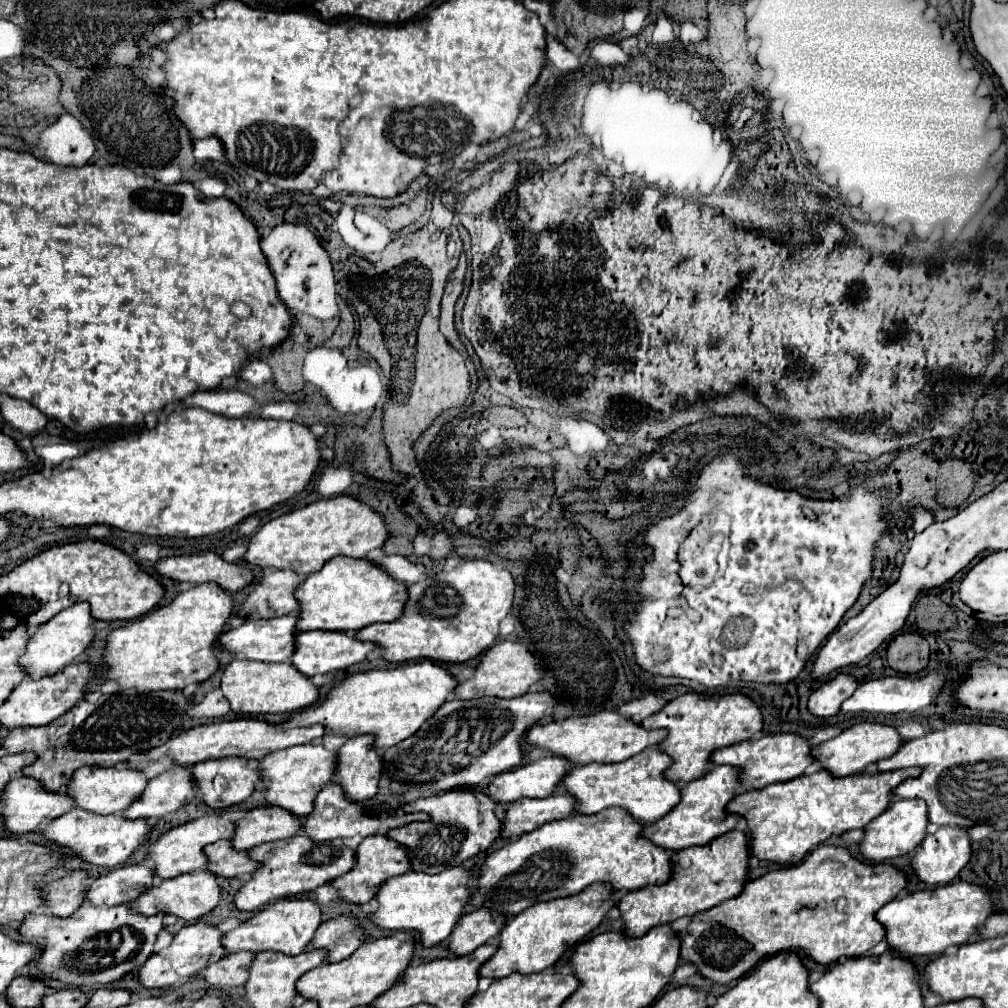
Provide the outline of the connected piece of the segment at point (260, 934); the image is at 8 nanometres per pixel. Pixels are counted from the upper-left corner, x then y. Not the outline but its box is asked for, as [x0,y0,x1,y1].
[222,898,320,956]

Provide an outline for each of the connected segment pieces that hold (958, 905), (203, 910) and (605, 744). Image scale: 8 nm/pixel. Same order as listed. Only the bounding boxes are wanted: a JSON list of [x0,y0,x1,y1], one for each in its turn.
[[876,882,992,958],[130,870,220,922],[526,710,664,766]]

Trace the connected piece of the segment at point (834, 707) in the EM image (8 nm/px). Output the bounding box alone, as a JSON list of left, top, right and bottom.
[808,674,856,718]

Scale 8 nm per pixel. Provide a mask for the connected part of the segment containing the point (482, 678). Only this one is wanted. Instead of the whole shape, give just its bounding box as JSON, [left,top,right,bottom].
[454,640,538,700]

